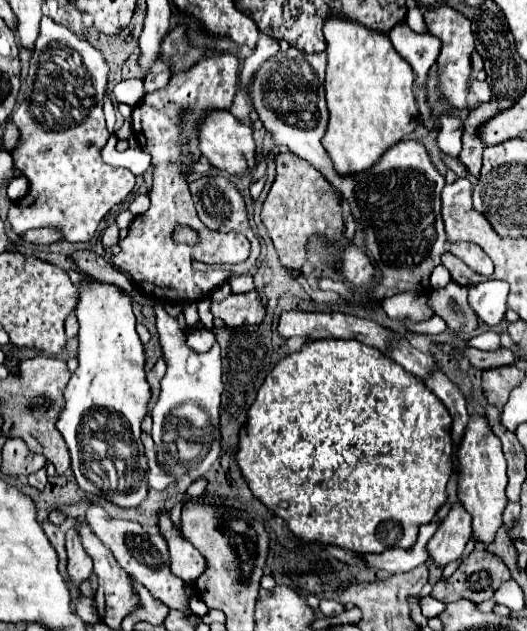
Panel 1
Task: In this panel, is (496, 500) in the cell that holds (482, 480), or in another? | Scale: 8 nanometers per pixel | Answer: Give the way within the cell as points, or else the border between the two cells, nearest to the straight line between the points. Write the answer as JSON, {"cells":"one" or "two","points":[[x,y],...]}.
{"cells":"one","points":[[486,494]]}

